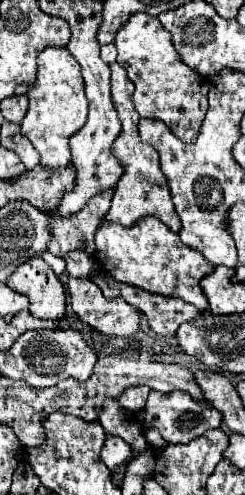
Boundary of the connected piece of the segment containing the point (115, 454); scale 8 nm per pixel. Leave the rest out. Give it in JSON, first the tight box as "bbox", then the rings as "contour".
{"bbox":[100,436,132,468],"contour":[[[108,436],[100,456],[102,456],[102,462],[104,462],[108,468],[116,468],[116,466],[120,466],[122,462],[126,462],[126,460],[132,456],[132,448],[130,448],[122,438]]]}

